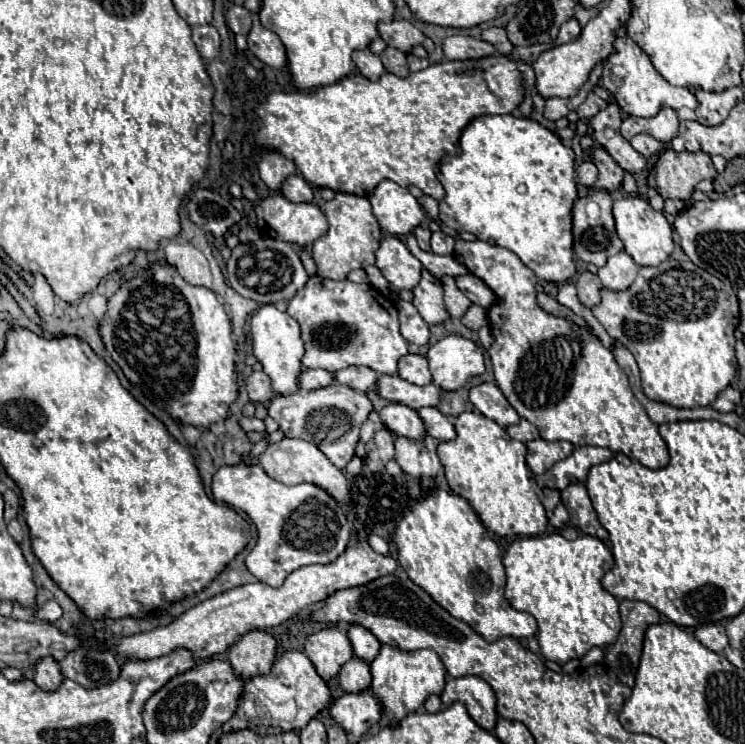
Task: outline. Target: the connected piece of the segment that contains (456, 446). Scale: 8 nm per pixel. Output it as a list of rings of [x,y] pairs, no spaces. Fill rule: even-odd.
[[[473,411],[463,412],[457,417],[455,432],[457,432],[455,440],[439,442],[439,446],[437,446],[437,454],[439,454],[439,460],[445,468],[449,488],[455,494],[467,498],[469,504],[475,508],[475,512],[479,512],[479,518],[485,524],[485,528],[499,534],[499,536],[537,536],[537,534],[543,534],[547,530],[547,516],[545,516],[543,504],[539,502],[539,496],[535,493],[536,477],[541,474],[533,474],[529,470],[529,466],[525,462],[525,454],[527,454],[525,444],[519,440],[511,440],[507,436],[507,432],[497,422]]]

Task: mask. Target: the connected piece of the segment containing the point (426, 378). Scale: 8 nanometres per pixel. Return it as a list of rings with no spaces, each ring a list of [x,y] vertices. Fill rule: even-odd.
[[[405,354],[399,360],[399,376],[403,376],[403,380],[407,380],[411,384],[419,384],[419,386],[433,382],[429,362],[421,354]]]

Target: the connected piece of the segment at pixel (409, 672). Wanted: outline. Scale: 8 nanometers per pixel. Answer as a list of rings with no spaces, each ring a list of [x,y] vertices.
[[[381,646],[381,652],[377,658],[371,662],[371,690],[383,700],[383,710],[385,714],[393,714],[391,724],[395,726],[409,712],[415,712],[431,694],[441,694],[445,688],[445,678],[447,670],[441,662],[441,658],[433,650],[401,650],[397,646]]]

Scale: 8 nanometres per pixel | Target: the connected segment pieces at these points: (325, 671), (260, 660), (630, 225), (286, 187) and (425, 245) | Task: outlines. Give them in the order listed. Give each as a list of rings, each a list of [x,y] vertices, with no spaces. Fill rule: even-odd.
[[[331,624],[307,638],[305,654],[311,658],[317,672],[325,680],[331,680],[339,674],[341,666],[353,658],[353,648],[347,634],[337,624]]]
[[[249,630],[229,650],[229,660],[235,672],[249,680],[253,674],[269,672],[275,660],[277,638],[265,630]]]
[[[639,196],[619,198],[613,204],[613,216],[615,216],[619,238],[625,244],[625,252],[631,254],[631,258],[639,266],[659,266],[663,260],[667,260],[671,256],[671,252],[675,248],[673,226],[663,216],[663,212],[653,210],[647,200],[639,198]]]
[[[293,174],[293,176],[285,178],[285,182],[281,184],[281,194],[291,202],[311,202],[313,200],[311,186],[299,174]]]
[[[417,226],[417,228],[415,228],[415,236],[417,236],[417,244],[419,244],[419,248],[421,248],[421,250],[425,250],[425,252],[429,252],[429,250],[431,250],[431,246],[429,246],[431,230]]]

